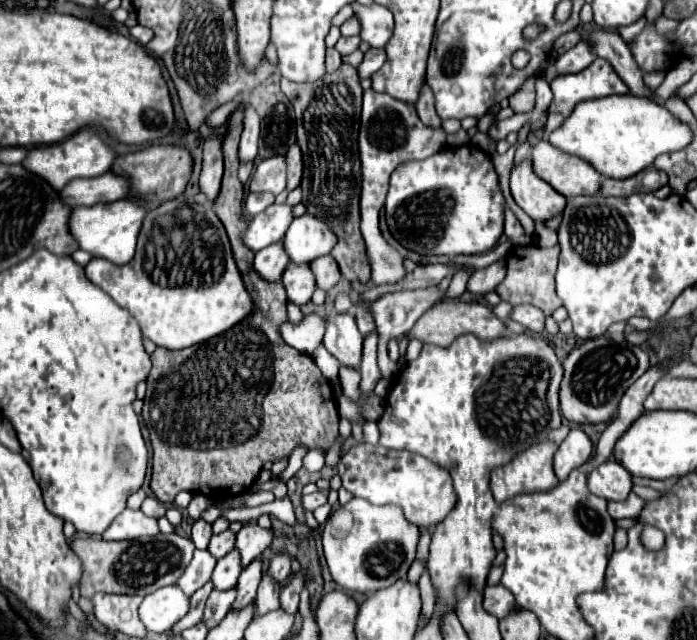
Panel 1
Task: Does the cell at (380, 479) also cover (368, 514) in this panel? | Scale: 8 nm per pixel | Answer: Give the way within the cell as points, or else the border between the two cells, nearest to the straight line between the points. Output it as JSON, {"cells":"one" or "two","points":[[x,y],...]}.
{"cells":"two","points":[[350,497],[361,497],[372,503],[372,505],[397,505],[403,509],[404,517],[410,523],[420,528]]}

